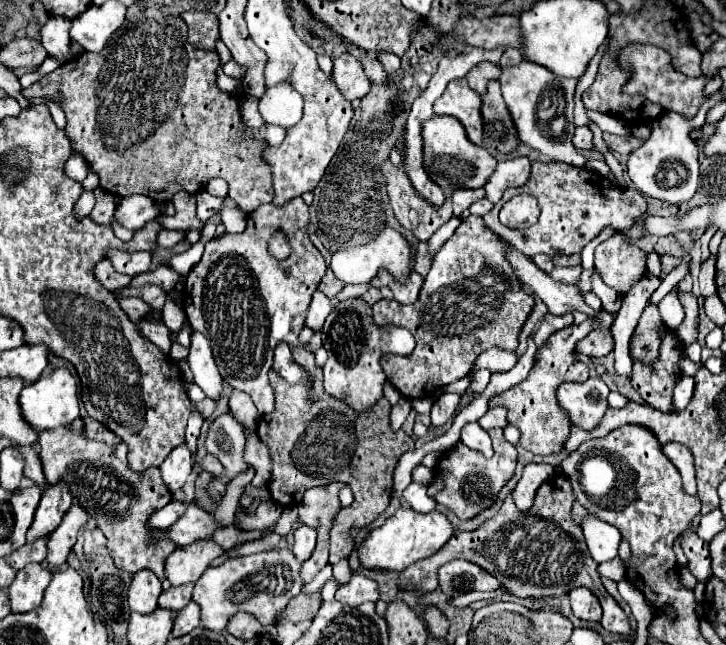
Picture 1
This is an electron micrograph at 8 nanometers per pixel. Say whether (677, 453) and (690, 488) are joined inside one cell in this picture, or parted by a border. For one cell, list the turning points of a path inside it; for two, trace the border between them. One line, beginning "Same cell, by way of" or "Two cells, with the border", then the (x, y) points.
Same cell, by way of (687, 471)

